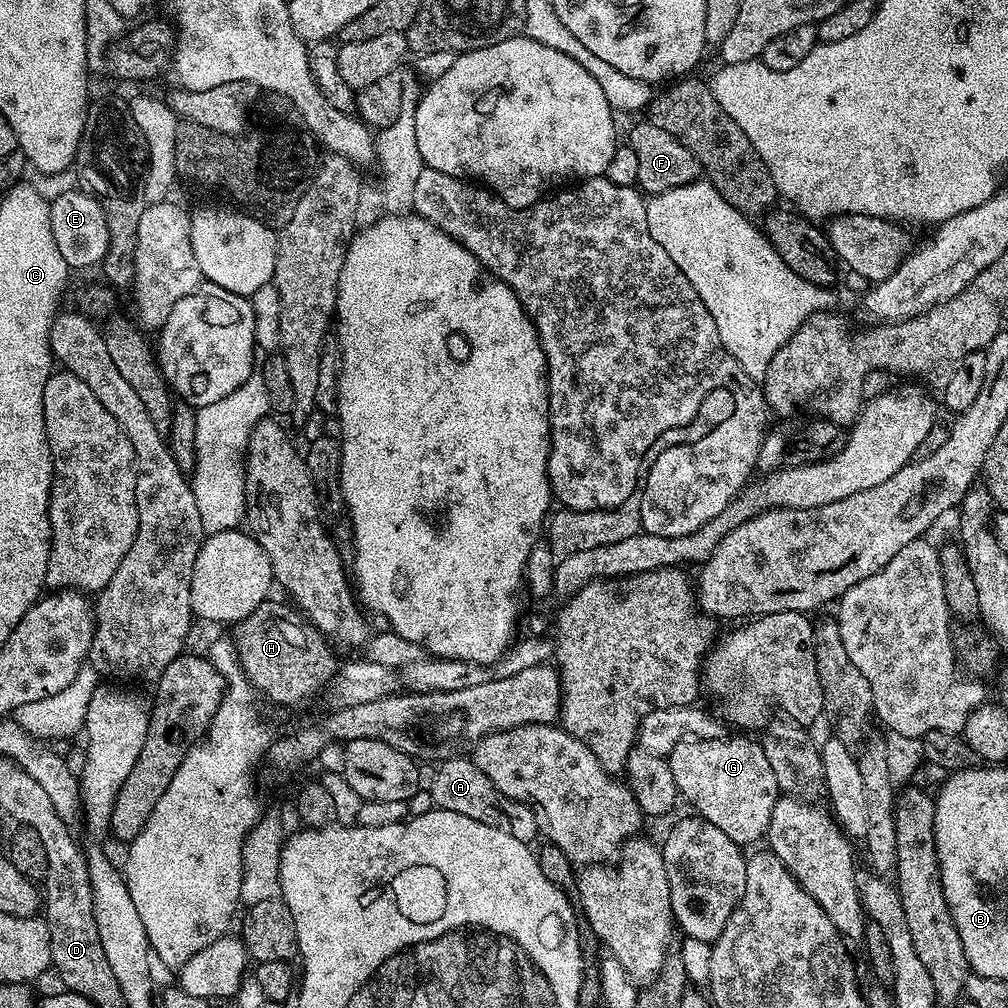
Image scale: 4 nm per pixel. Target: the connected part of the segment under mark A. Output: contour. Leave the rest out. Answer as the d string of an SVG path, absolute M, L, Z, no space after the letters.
M458 755L439 761L431 792L437 808L454 810L454 814L466 814L466 818L474 818L474 822L486 822L486 826L506 830L506 834L514 834L514 838L525 842L537 839L536 819L531 810L517 800L502 795L494 782L490 782L490 778L486 778L486 774L482 774L482 770L478 770L470 758Z

